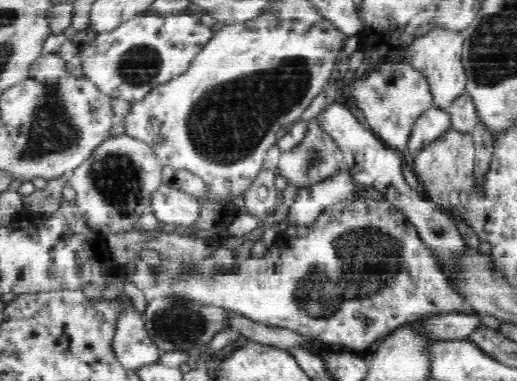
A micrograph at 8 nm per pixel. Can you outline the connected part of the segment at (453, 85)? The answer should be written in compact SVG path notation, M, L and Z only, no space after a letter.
M436 27L410 44L407 65L418 70L428 82L433 98L432 106L446 108L466 92L467 77L463 61L463 34L448 32L449 28Z

